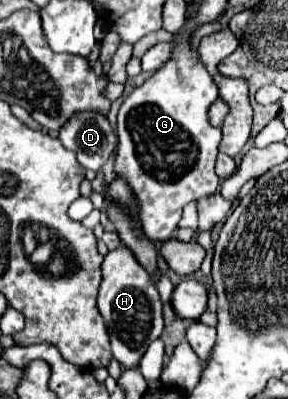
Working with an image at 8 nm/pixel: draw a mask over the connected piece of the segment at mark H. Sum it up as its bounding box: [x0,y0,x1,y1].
[97,246,163,368]

